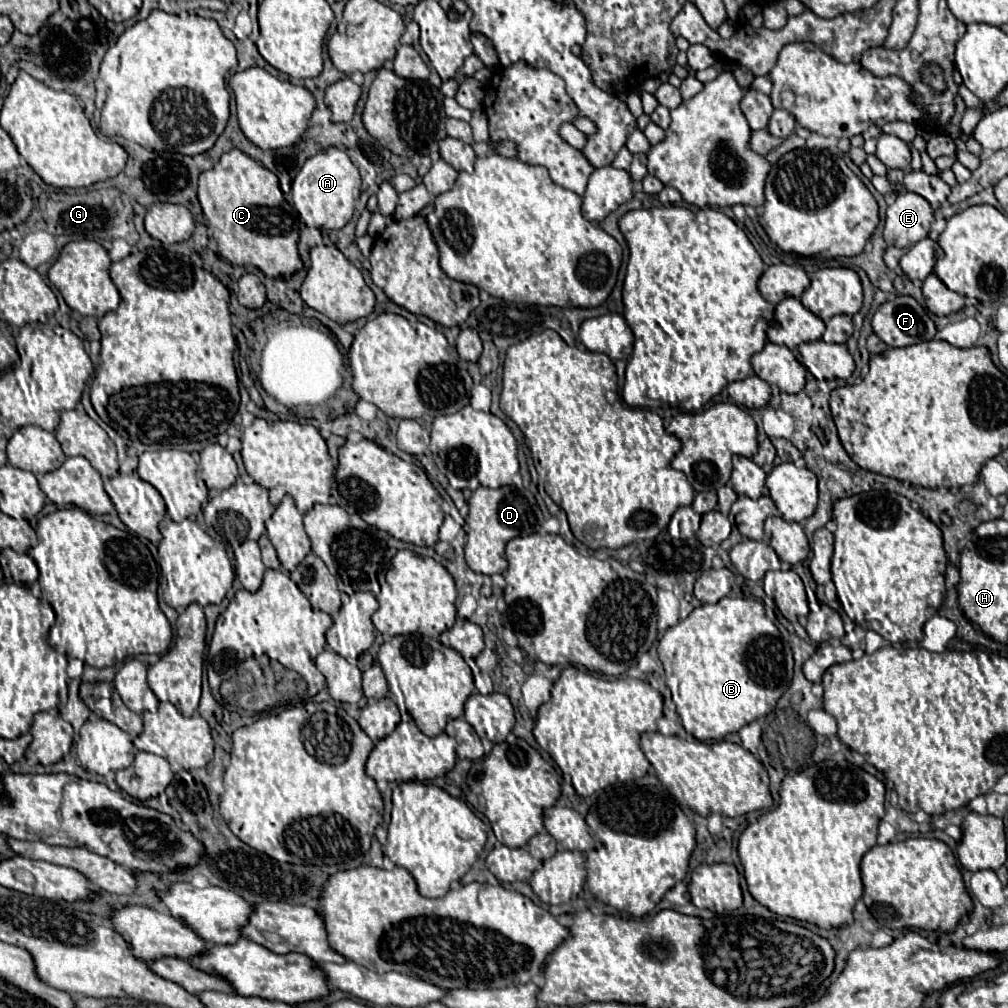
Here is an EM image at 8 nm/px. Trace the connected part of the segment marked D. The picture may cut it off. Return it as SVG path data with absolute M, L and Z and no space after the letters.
M479 486L469 498L469 514L465 518L467 526L467 544L465 544L465 562L473 572L479 574L503 574L507 568L505 544L517 536L529 536L539 530L539 520L531 508L529 498L519 492L515 486L503 488L483 488Z

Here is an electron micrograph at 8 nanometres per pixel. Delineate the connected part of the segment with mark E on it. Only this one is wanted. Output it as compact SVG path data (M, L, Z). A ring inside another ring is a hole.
M903 192L887 208L883 238L887 246L911 248L929 234L931 222L933 210L927 204L927 200L923 200L923 196L919 194Z

